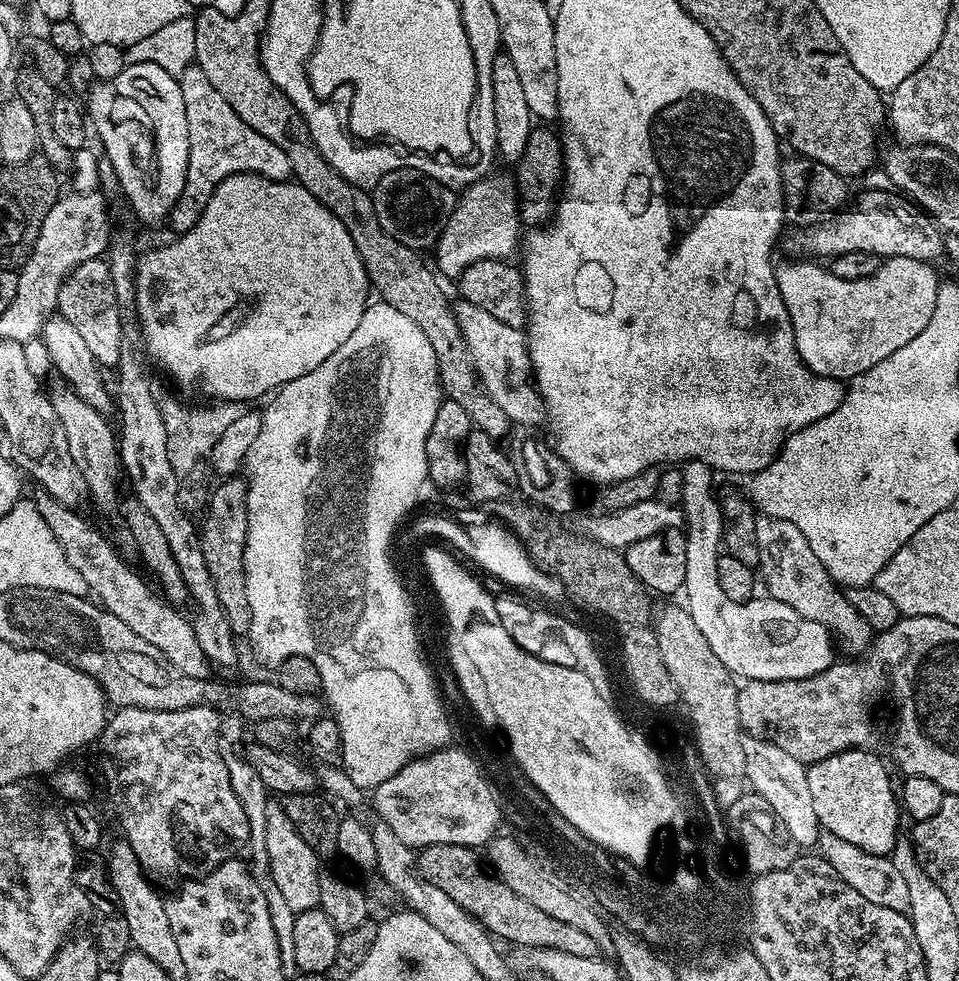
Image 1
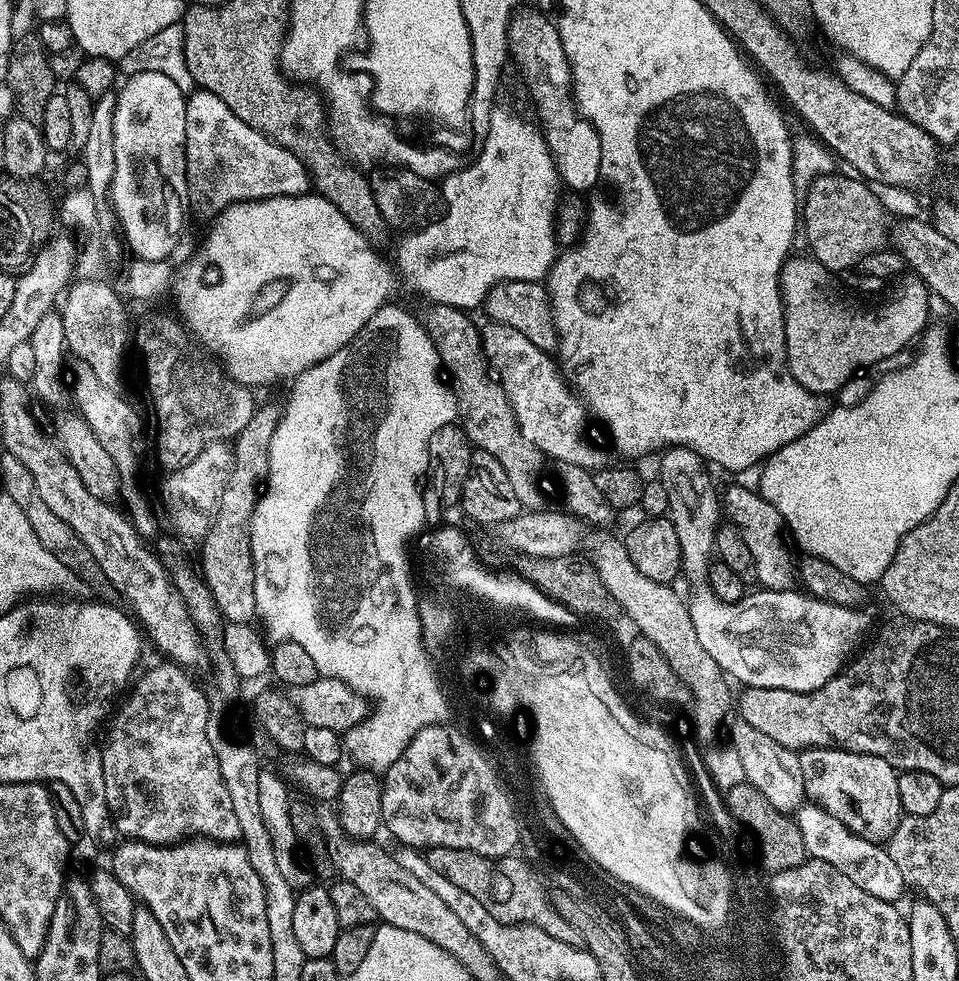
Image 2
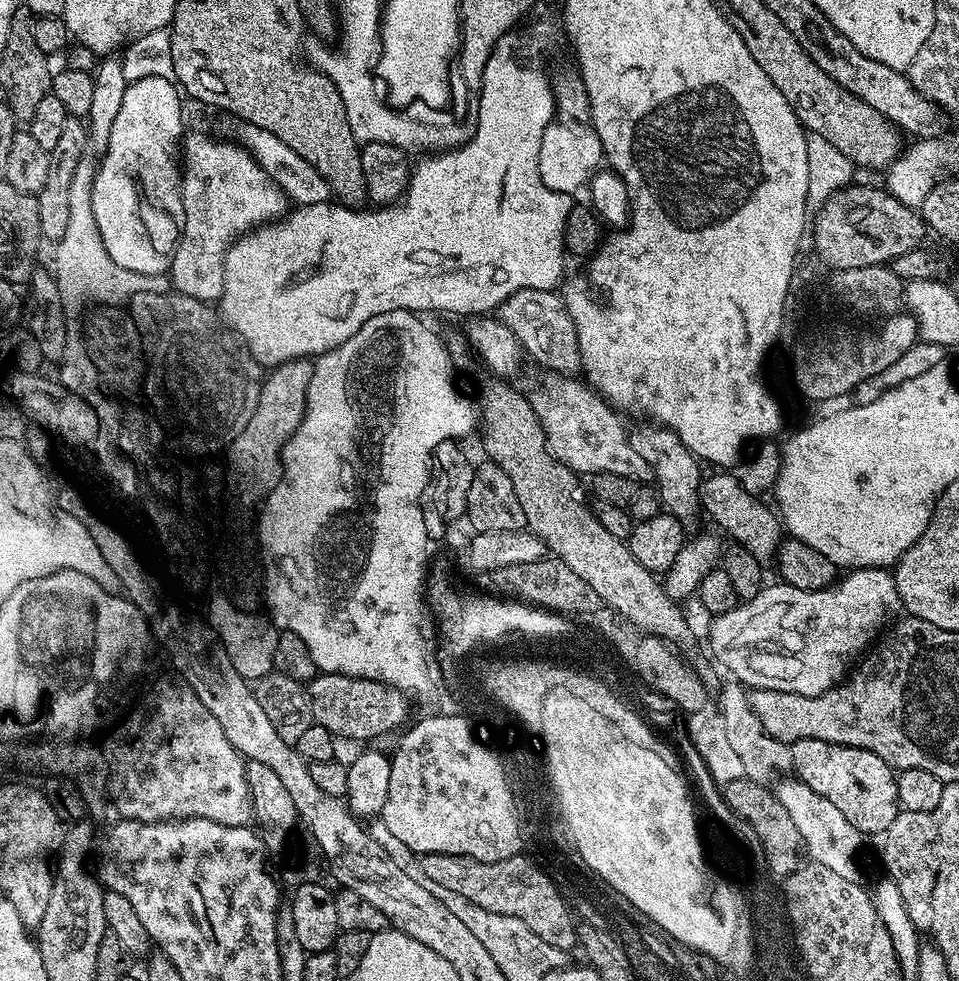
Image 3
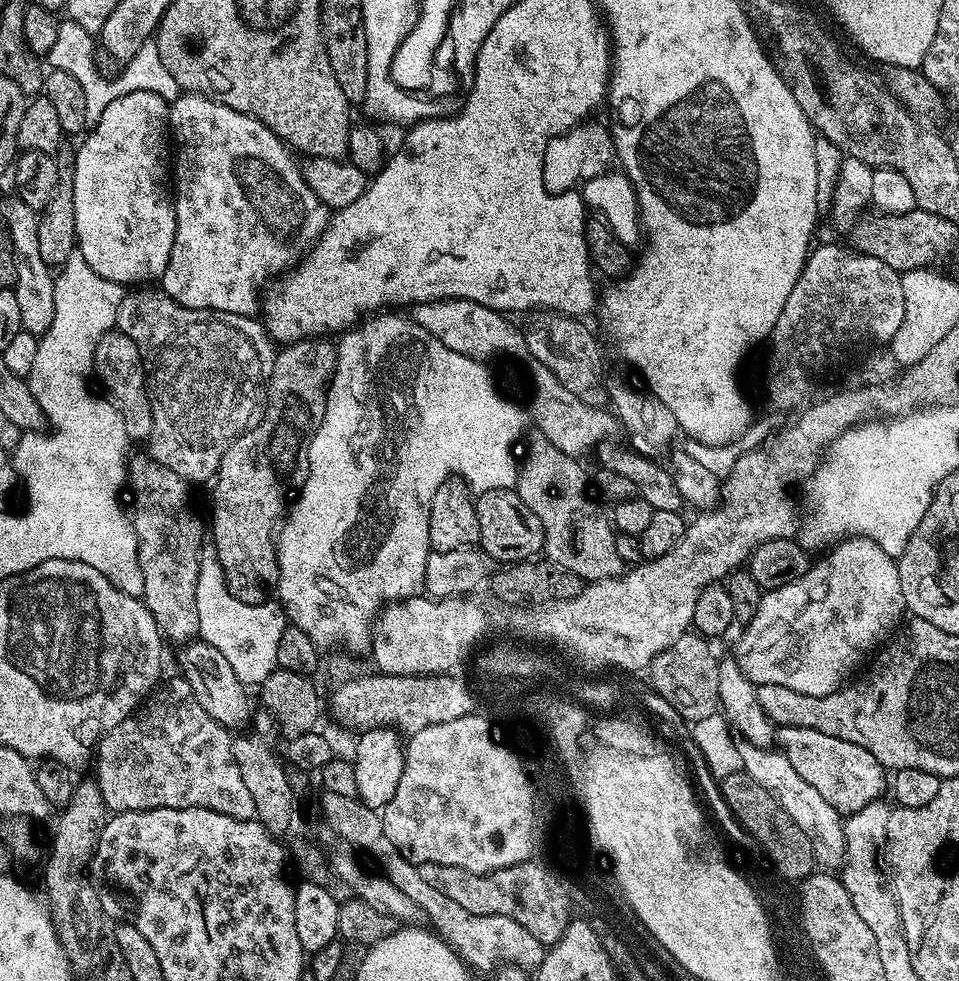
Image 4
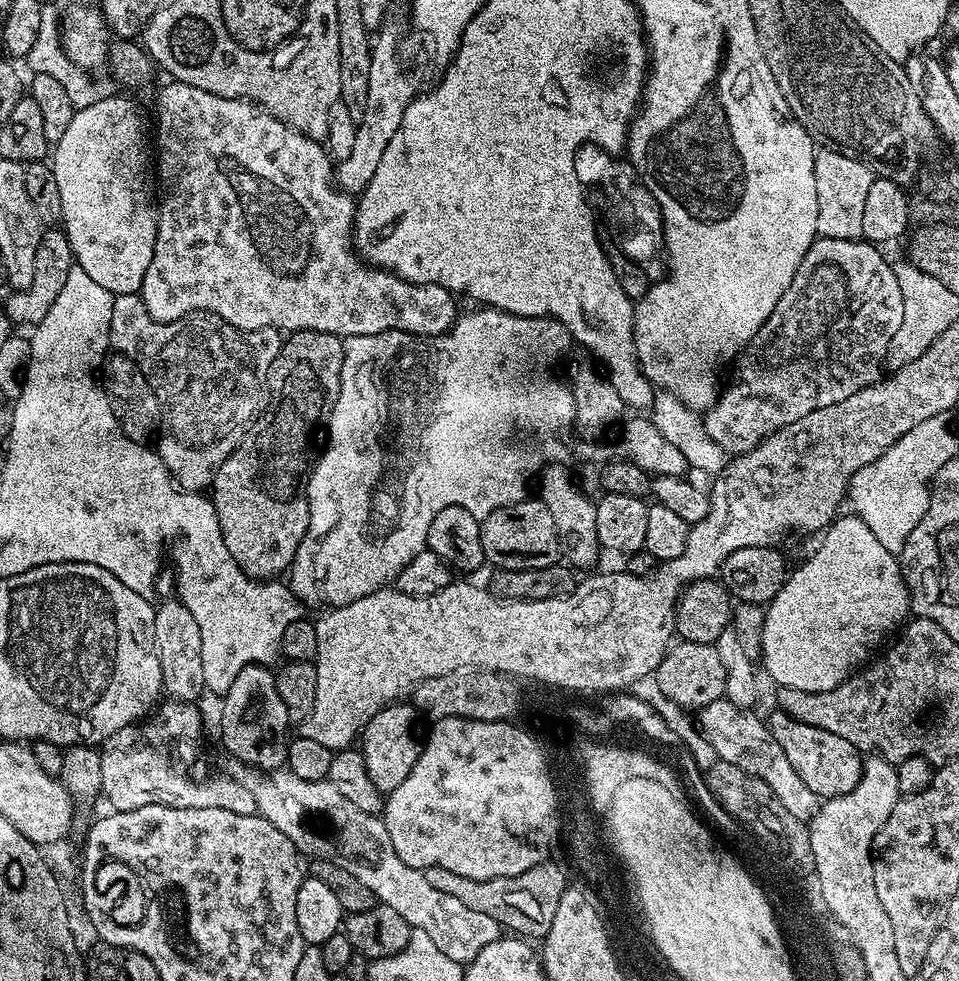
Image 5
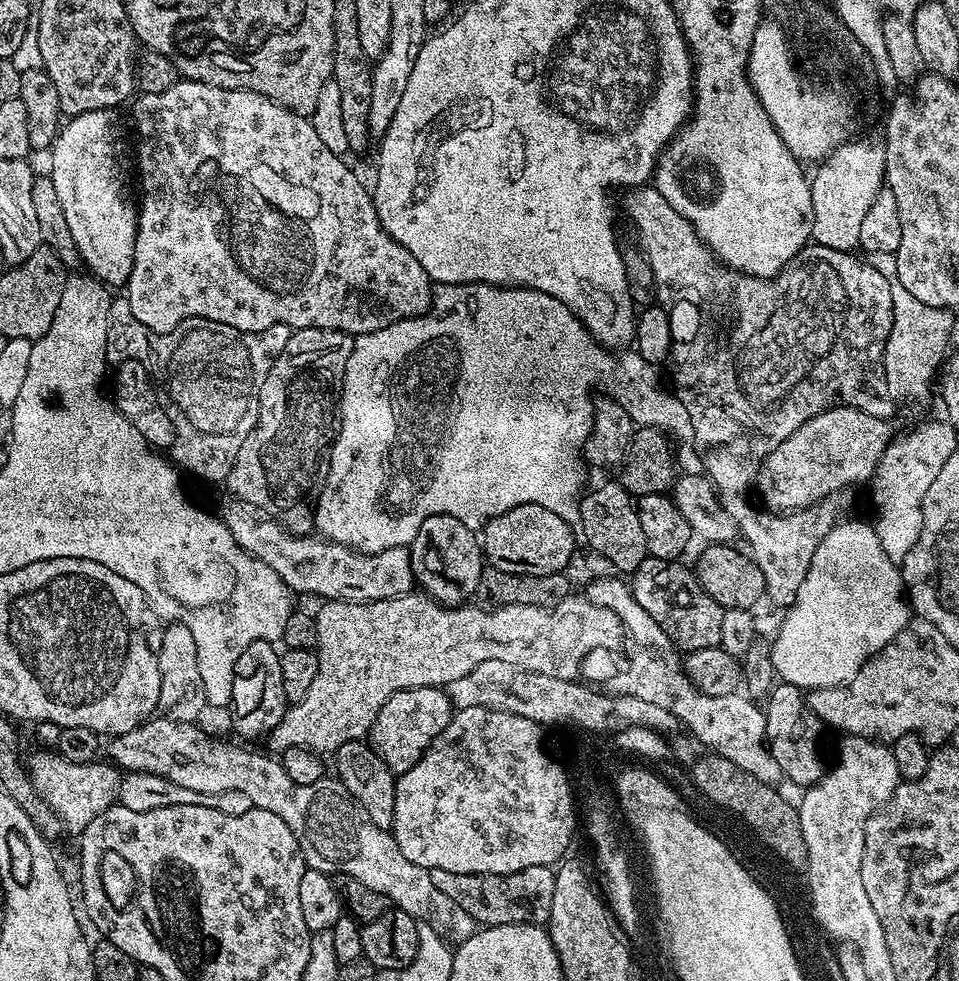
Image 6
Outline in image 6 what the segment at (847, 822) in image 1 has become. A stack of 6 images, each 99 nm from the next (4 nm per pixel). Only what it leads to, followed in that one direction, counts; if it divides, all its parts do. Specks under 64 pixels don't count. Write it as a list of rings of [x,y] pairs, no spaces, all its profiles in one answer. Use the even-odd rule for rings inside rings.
[[[777,683],[776,687],[766,697],[764,708],[766,730],[764,735],[768,741],[768,748],[774,754],[781,773],[788,776],[796,784],[811,786],[818,784],[826,771],[826,763],[820,757],[821,725],[816,715],[808,709],[806,696],[801,689],[794,685]]]

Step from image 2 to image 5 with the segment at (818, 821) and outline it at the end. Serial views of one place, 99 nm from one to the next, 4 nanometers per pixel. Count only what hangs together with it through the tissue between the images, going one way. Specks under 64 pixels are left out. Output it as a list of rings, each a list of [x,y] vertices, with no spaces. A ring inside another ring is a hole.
[[[721,698],[710,702],[710,706],[699,709],[698,728],[709,740],[710,745],[714,746],[719,759],[734,762],[734,766],[742,766],[746,774],[762,778],[762,782],[766,782],[766,786],[774,790],[778,802],[782,802],[782,806],[786,806],[786,810],[790,810],[794,818],[805,822],[811,821],[816,814],[818,797],[808,789],[806,782],[802,782],[802,778],[798,778],[798,770],[790,766],[786,750],[782,750],[782,746],[774,742],[767,723],[763,719],[759,720],[754,713],[755,711],[739,708],[728,699]]]

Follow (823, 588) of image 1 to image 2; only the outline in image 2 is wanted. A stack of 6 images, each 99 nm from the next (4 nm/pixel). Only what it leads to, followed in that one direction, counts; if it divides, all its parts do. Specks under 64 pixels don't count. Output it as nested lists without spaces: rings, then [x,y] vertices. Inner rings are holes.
[[[740,484],[730,485],[728,493],[723,493],[722,508],[727,519],[738,525],[754,558],[755,583],[761,589],[770,591],[795,589],[798,584],[798,560],[792,557],[793,545],[790,543],[782,514],[778,514],[778,510],[770,506],[770,502],[766,502],[766,498],[762,498],[755,487],[743,488]]]

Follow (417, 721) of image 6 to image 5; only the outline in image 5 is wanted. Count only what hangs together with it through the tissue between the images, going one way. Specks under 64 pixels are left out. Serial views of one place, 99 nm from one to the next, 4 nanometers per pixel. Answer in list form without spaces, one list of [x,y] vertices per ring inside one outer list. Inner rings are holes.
[[[389,702],[380,708],[370,722],[366,722],[364,731],[358,737],[358,750],[364,755],[364,772],[368,781],[385,794],[402,786],[406,774],[414,770],[414,762],[420,757],[421,745],[415,740],[417,709],[411,703],[400,703]]]

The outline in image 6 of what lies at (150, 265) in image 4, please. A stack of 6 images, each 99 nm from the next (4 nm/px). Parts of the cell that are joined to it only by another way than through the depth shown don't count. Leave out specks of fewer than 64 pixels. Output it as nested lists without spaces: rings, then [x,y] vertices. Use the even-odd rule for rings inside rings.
[[[94,110],[93,112],[83,112],[81,116],[73,116],[61,127],[55,142],[52,143],[50,155],[52,155],[52,169],[50,175],[54,182],[54,187],[58,189],[58,199],[62,202],[62,210],[66,210],[66,226],[70,226],[70,234],[74,234],[74,246],[80,252],[80,258],[85,268],[95,279],[105,286],[112,284],[127,285],[130,278],[130,270],[136,265],[136,218],[138,208],[135,203],[128,201],[128,192],[124,189],[124,180],[120,177],[120,160],[116,157],[116,128],[112,125],[113,113],[108,110]]]

